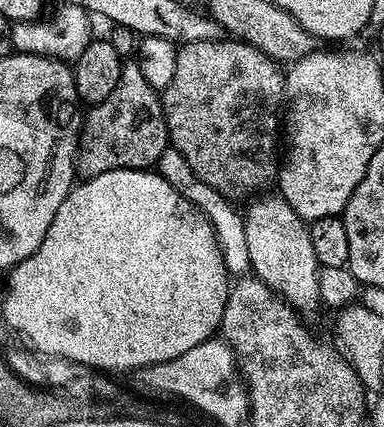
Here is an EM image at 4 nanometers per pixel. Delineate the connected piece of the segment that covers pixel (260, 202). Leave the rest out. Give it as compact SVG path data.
M268 197L257 198L244 215L251 274L297 309L303 308L303 303L319 304L318 273L321 266L314 257L308 223L298 217L294 209L290 209L286 200L279 197L264 198Z

